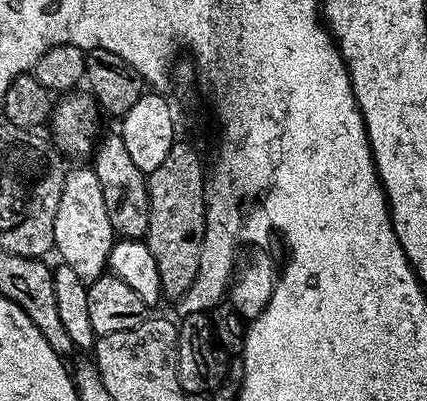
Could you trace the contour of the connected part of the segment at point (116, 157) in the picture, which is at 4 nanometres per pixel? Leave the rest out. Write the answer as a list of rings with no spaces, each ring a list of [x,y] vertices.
[[[114,130],[102,138],[93,149],[92,167],[96,178],[100,178],[100,190],[104,190],[104,206],[108,206],[108,218],[114,227],[115,237],[141,240],[150,225],[150,185],[147,173],[132,162],[121,131]]]

